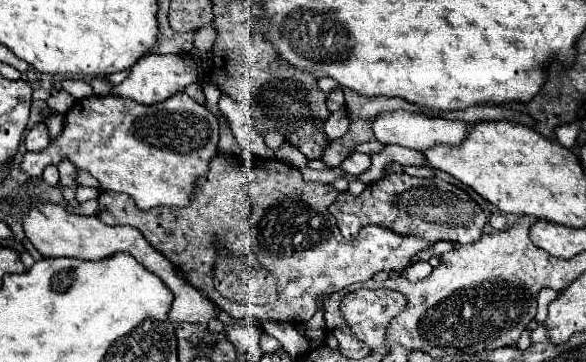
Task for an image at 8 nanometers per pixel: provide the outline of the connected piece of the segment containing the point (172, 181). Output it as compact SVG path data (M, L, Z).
M176 93L164 103L156 105L138 105L114 95L94 95L80 99L70 107L66 113L66 127L60 137L42 153L26 153L20 163L20 171L30 177L40 177L46 165L58 165L68 157L78 169L84 169L96 177L104 191L120 191L130 195L136 207L142 211L160 205L188 207L192 203L198 179L208 173L210 159L218 155L218 137L220 125L216 117L186 93Z

